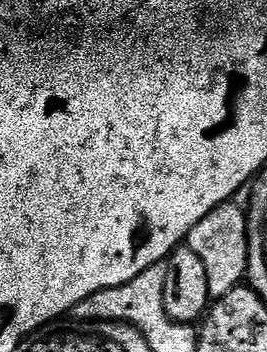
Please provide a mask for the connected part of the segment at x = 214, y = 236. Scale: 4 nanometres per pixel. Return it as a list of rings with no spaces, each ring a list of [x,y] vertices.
[[[229,201],[215,207],[188,235],[186,246],[198,257],[202,257],[202,265],[206,267],[209,296],[219,297],[235,287],[241,286],[248,270],[248,217],[243,206],[235,207]]]

